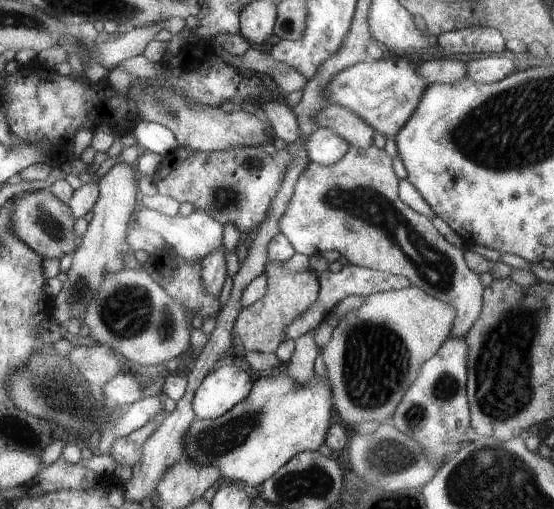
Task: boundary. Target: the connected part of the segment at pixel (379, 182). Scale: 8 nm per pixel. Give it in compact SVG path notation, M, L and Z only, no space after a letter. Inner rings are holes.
M374 145L366 148L349 146L337 163L319 165L308 162L298 175L289 204L279 218L279 232L290 241L296 253L307 257L336 250L351 265L407 278L410 285L455 308L456 316L448 337L464 337L481 311L480 296L483 294L478 275L462 260L458 247L448 244L442 234L436 232L428 217L417 213L398 198L398 186L398 178L392 172L391 158L382 149Z

